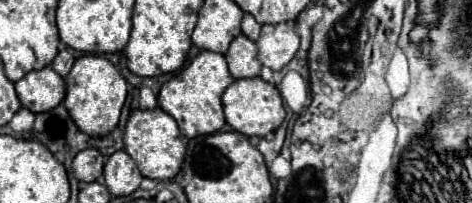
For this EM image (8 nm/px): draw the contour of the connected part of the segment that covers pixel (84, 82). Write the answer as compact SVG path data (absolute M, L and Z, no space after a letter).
M83 55L75 61L65 83L67 83L67 97L63 105L71 113L75 125L79 125L79 129L83 129L83 133L87 133L89 137L103 137L111 133L119 121L121 107L127 99L127 81L113 67L113 63L99 55Z

